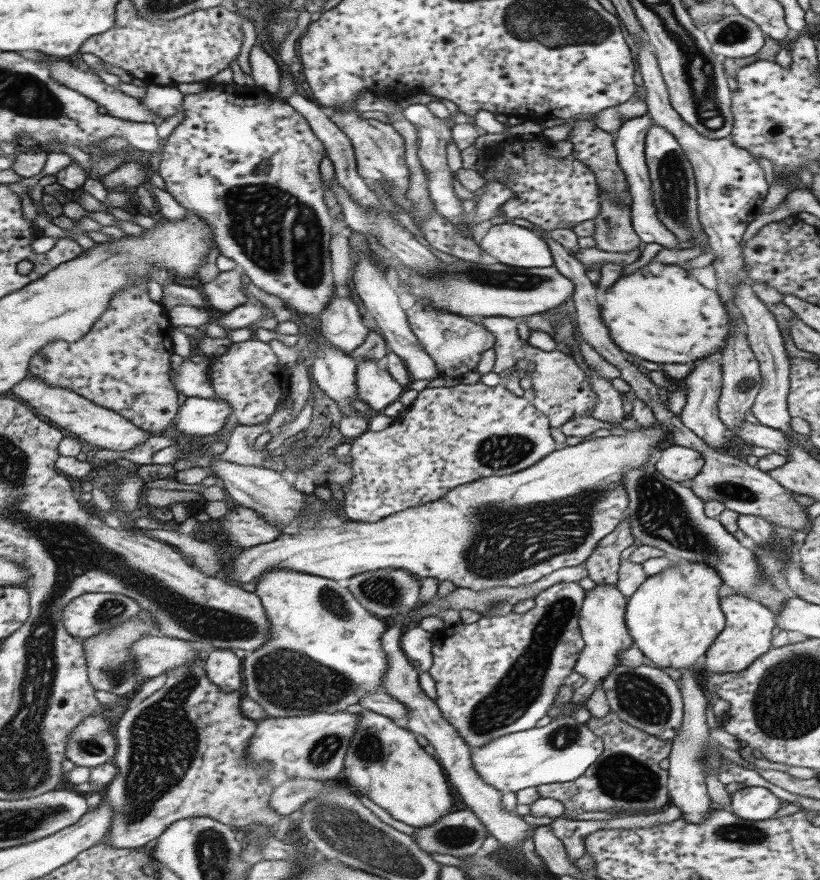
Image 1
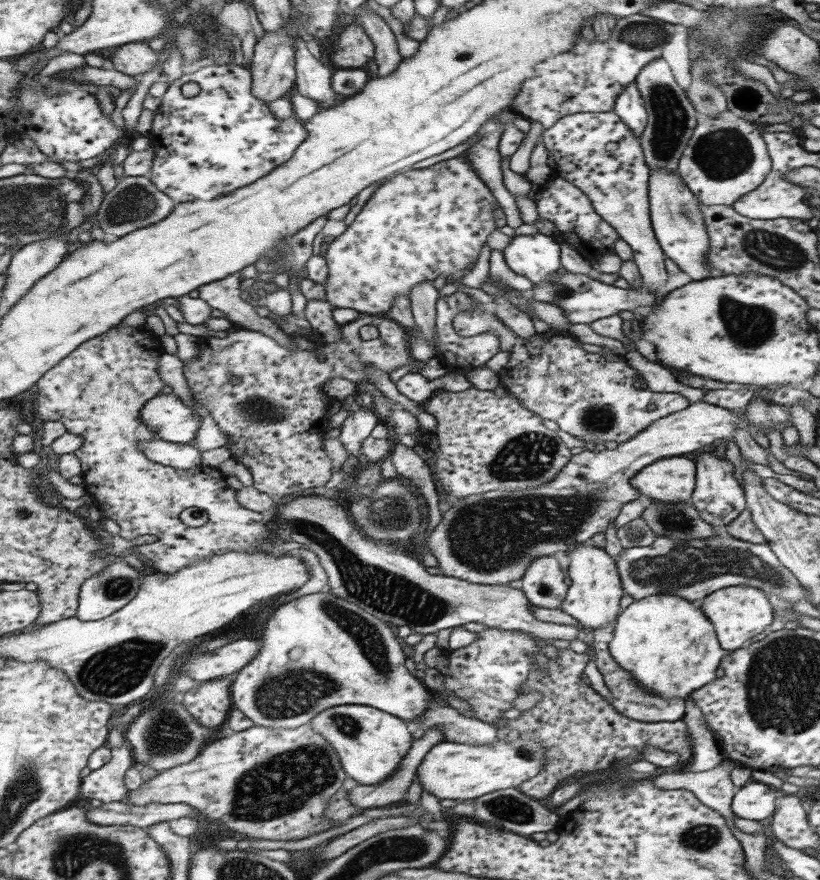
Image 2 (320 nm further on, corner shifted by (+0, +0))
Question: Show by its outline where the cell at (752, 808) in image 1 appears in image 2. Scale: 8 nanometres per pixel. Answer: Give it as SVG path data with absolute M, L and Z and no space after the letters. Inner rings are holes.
M749 783L739 787L730 802L732 813L739 818L764 820L775 810L775 790L763 783Z

